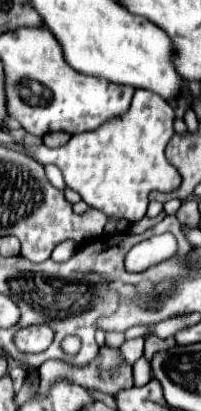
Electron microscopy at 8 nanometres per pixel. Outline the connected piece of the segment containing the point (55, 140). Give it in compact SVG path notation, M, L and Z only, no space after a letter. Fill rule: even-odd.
M63 131L57 133L49 133L43 137L43 143L48 147L56 147L60 145L62 146L67 143L70 138L71 135L64 133Z

